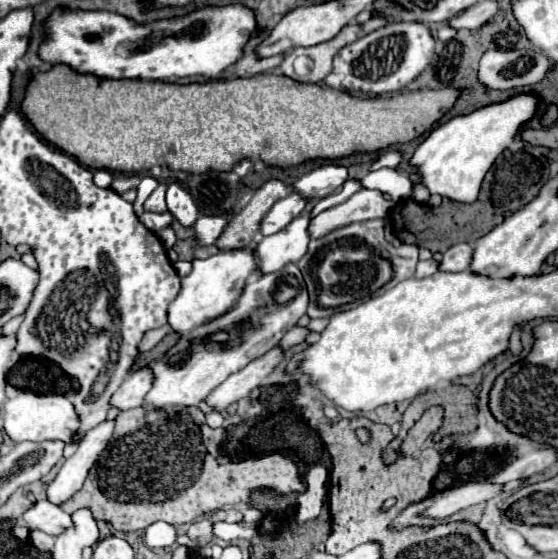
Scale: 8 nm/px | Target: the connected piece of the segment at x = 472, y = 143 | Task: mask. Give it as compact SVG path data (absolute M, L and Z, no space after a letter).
M533 91L511 95L505 101L485 105L467 115L455 115L447 123L437 125L429 137L417 147L411 157L411 165L419 167L421 179L431 193L449 197L459 203L475 203L479 187L493 161L515 141L523 125L531 121L539 111L541 97Z

